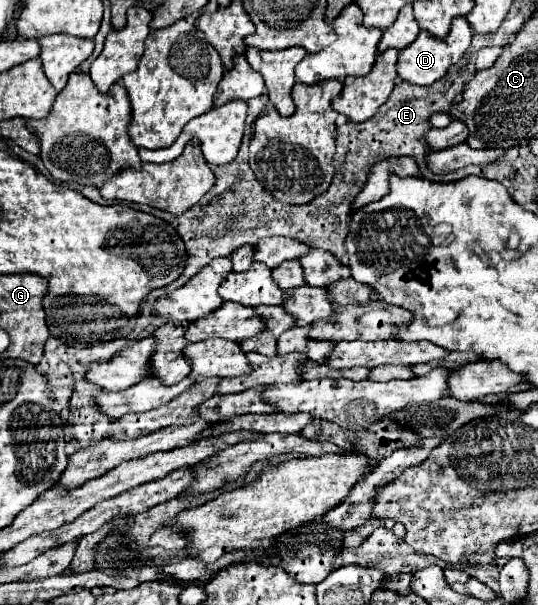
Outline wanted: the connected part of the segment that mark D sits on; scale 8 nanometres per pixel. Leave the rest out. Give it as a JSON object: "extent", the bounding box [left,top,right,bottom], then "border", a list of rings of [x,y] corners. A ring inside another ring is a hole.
{"extent":[397,17,473,87],"border":[[[457,17],[451,23],[451,31],[445,39],[435,39],[429,31],[421,31],[419,37],[409,47],[399,51],[399,59],[397,59],[399,77],[403,81],[415,83],[415,85],[425,85],[425,87],[433,85],[437,79],[441,79],[447,73],[447,69],[451,65],[455,65],[463,57],[463,53],[471,45],[471,37],[473,37],[473,31],[471,31],[469,21],[465,17]]]}

